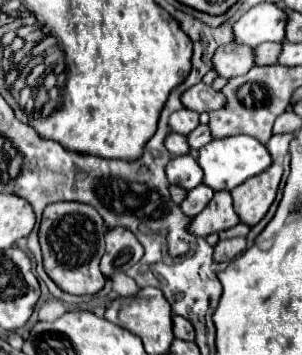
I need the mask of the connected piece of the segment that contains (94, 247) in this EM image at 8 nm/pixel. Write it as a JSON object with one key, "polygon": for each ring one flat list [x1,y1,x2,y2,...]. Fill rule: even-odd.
{"polygon":[[56,202,46,206,40,224,40,246,44,256,44,270,64,292,84,296,96,294,104,288,106,278,100,272,100,258,104,254,106,224,102,216,82,202]]}

